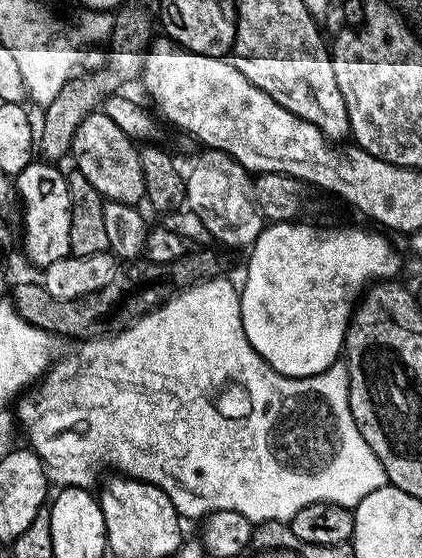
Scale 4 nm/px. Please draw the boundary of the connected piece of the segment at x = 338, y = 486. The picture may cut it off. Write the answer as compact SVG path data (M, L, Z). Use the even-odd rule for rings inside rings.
M226 276L217 278L208 278L199 283L197 286L190 286L189 289L183 290L181 293L176 294L167 299L162 306L156 306L154 310L144 314L142 318L131 323L118 334L112 334L106 338L89 338L78 343L79 346L75 350L75 354L67 354L63 359L60 357L58 360L52 361L51 369L43 375L41 381L30 392L24 393L18 399L17 407L17 422L23 430L27 433L30 449L34 450L35 455L43 461L43 467L47 473L48 483L54 484L56 487L62 488L64 486L81 486L84 488L94 487L95 477L99 474L99 469L102 466L112 466L112 471L118 472L120 475L135 478L139 482L148 482L157 488L161 488L165 492L165 496L169 496L169 500L173 500L173 504L177 508L177 512L184 519L196 518L202 520L208 514L212 514L214 510L236 510L241 512L241 516L245 516L253 524L262 524L264 522L282 522L284 524L290 523L293 516L297 516L297 512L301 512L301 508L305 508L305 504L317 504L318 502L332 502L333 504L341 504L342 506L349 506L354 508L362 498L369 496L369 492L373 492L377 488L388 485L387 473L381 464L381 460L377 460L377 456L373 452L373 448L369 448L369 444L365 444L365 436L361 436L361 432L357 428L357 424L353 420L353 412L349 408L349 380L350 376L347 375L347 367L343 364L336 364L330 366L325 372L321 372L317 376L305 376L304 378L290 378L284 374L278 374L275 369L256 352L253 344L249 344L247 333L243 327L241 320L241 304L239 303L239 296L241 290L238 285L235 286L230 282Z

